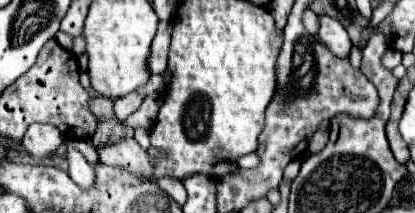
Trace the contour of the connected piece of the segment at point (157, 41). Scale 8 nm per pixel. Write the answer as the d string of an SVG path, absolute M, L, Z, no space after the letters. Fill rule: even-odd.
M160 21L158 33L152 41L152 49L150 49L150 73L164 73L166 65L168 65L168 47L170 47L170 33L172 33L172 23L170 21Z

